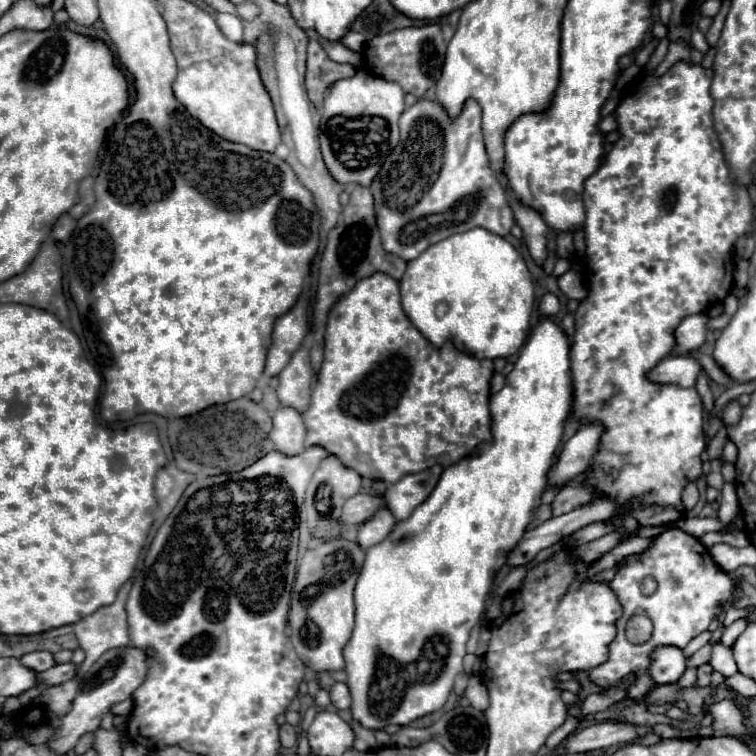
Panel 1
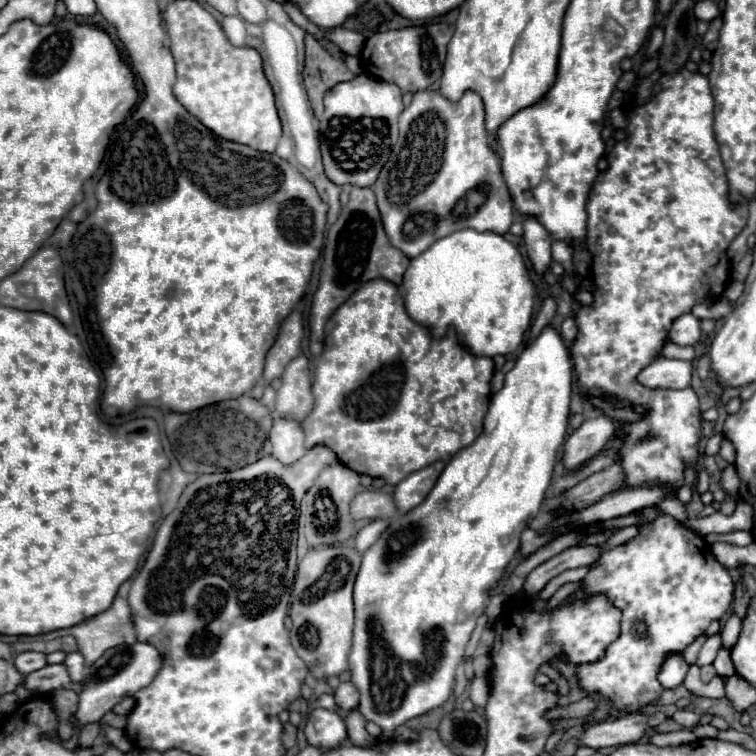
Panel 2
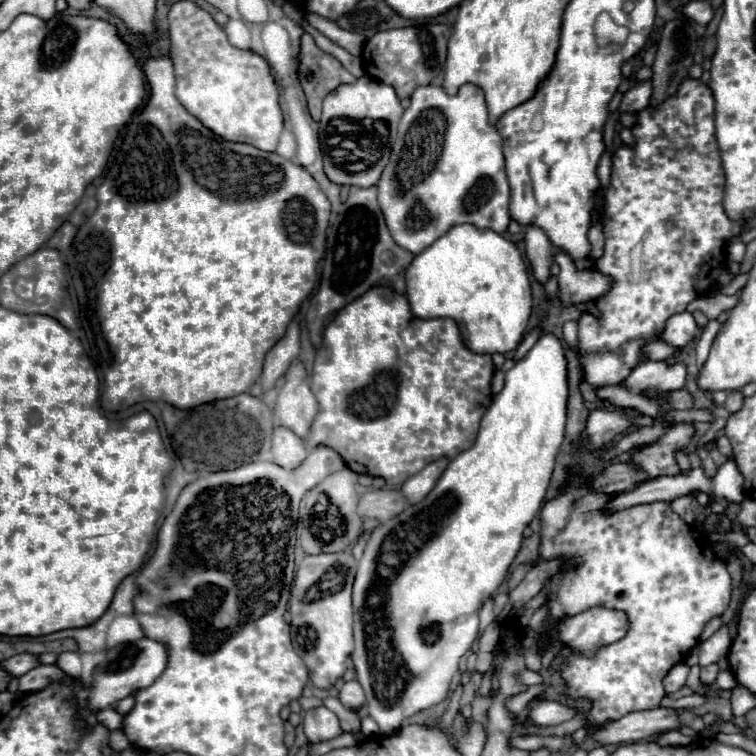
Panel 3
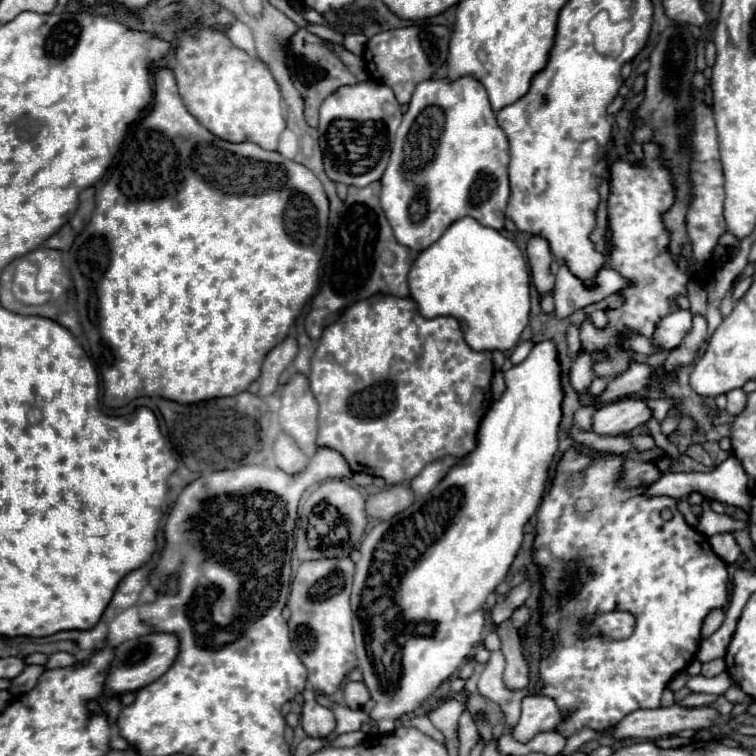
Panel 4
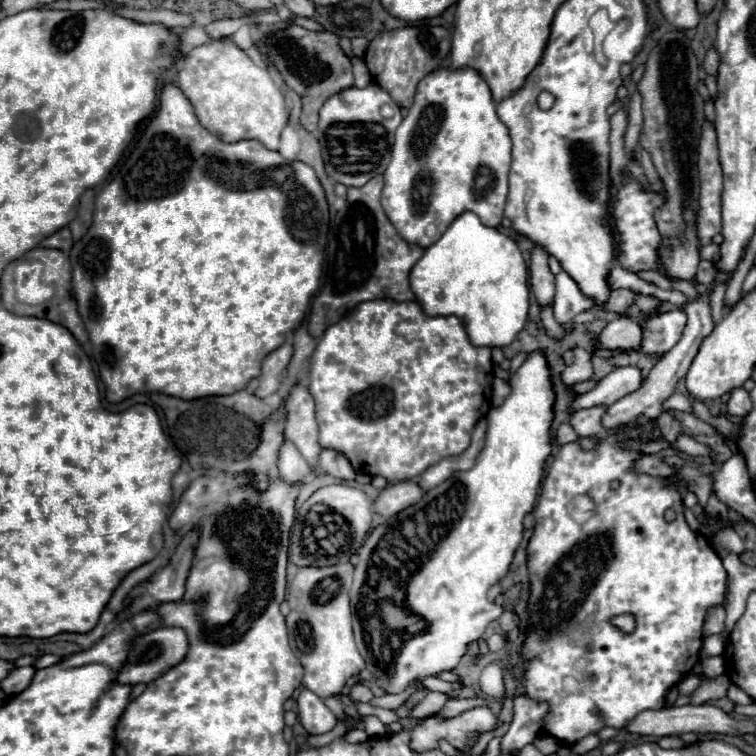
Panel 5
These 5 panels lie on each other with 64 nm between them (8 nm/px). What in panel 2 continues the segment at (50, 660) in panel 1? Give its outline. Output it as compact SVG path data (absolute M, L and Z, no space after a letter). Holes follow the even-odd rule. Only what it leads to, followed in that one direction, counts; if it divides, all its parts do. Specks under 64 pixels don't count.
M22 652L14 658L14 664L22 674L30 674L34 670L40 670L40 668L48 666L46 654L42 654L42 652Z

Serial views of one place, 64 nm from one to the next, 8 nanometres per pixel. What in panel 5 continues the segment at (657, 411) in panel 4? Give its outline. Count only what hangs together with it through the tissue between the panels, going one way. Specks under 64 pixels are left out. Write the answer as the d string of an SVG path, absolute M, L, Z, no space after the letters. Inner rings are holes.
M672 394L664 404L662 404L662 412L668 410L682 410L682 412L692 412L692 402L690 398L682 396L682 394Z

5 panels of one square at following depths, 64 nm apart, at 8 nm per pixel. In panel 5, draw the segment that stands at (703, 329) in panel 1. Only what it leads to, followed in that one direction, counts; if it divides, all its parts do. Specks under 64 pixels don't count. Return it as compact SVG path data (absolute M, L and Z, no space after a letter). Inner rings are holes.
M672 310L662 312L654 318L650 318L644 326L644 340L642 340L642 352L644 354L664 354L668 352L682 336L686 324L684 310Z

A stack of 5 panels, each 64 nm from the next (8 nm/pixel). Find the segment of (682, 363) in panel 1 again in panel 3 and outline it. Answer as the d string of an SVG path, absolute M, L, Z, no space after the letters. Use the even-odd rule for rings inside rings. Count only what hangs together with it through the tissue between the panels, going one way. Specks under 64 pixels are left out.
M644 360L640 366L634 368L634 372L626 378L626 388L634 392L646 392L646 390L680 390L686 384L686 366L682 362L656 362L656 360Z

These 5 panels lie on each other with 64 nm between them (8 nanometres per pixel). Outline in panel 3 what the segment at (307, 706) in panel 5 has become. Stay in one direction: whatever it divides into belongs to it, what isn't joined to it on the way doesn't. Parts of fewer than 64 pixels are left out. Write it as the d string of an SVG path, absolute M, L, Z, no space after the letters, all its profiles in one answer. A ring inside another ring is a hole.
M318 706L304 714L304 734L312 744L316 744L316 742L334 740L340 734L344 734L344 730L334 712L330 712L324 706Z

